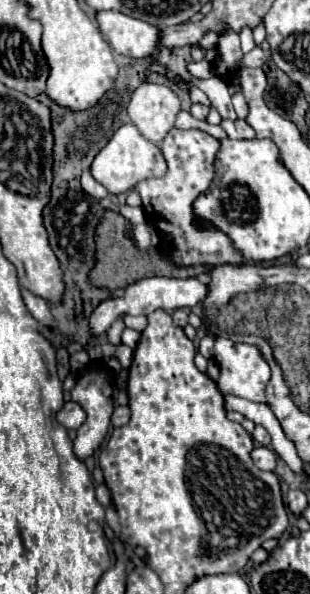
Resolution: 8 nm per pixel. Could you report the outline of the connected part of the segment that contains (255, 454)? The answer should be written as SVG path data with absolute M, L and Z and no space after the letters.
M257 446L257 448L251 452L251 458L253 458L253 462L255 462L255 466L257 466L259 470L269 470L269 472L275 470L277 454L275 454L271 448Z

